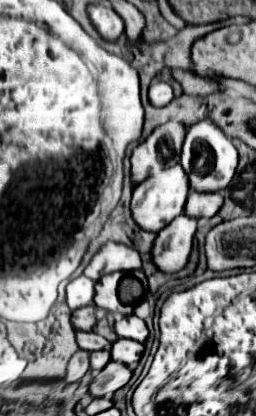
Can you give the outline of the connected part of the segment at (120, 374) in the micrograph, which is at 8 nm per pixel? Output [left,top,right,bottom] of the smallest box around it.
[89,361,131,399]

